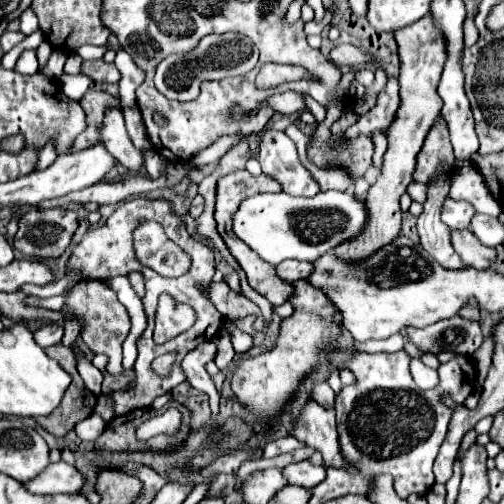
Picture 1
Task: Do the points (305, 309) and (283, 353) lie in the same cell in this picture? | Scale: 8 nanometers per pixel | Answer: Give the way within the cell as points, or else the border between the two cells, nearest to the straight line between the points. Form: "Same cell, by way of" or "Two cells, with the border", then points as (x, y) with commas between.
Same cell, by way of (292, 331)

